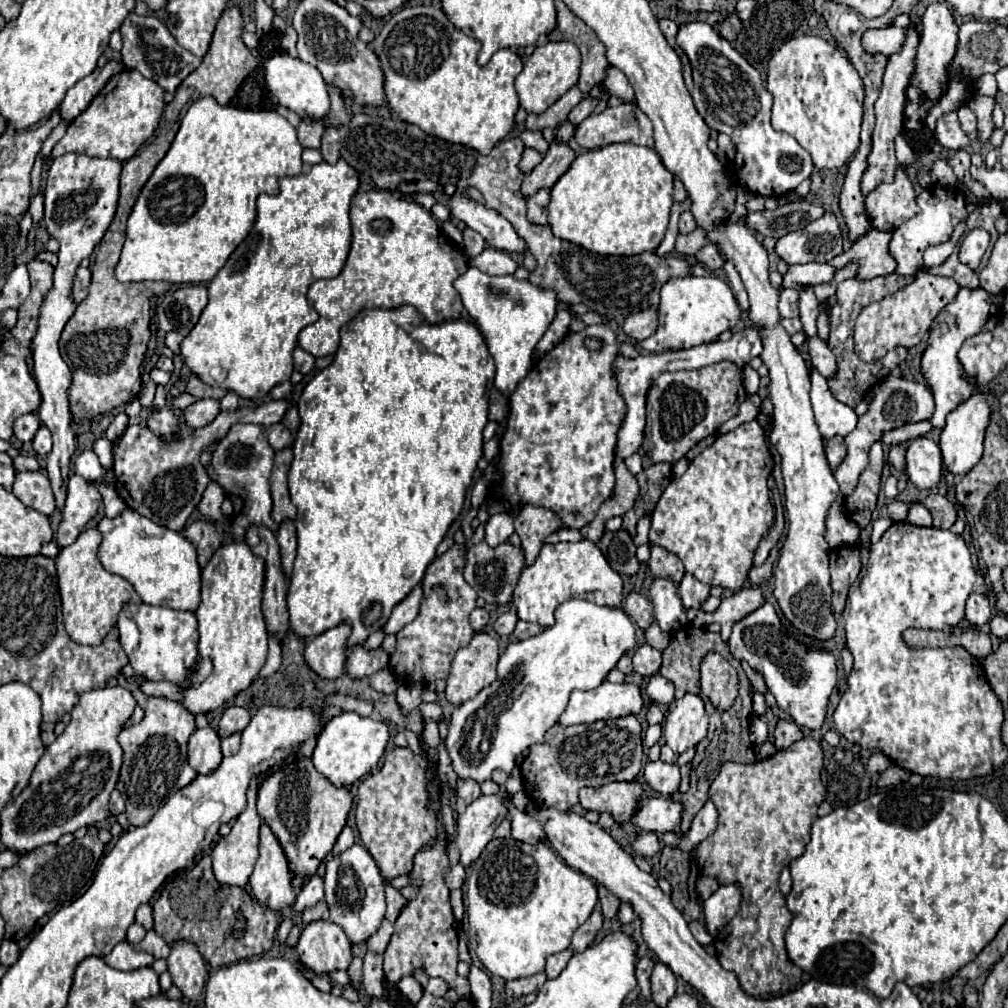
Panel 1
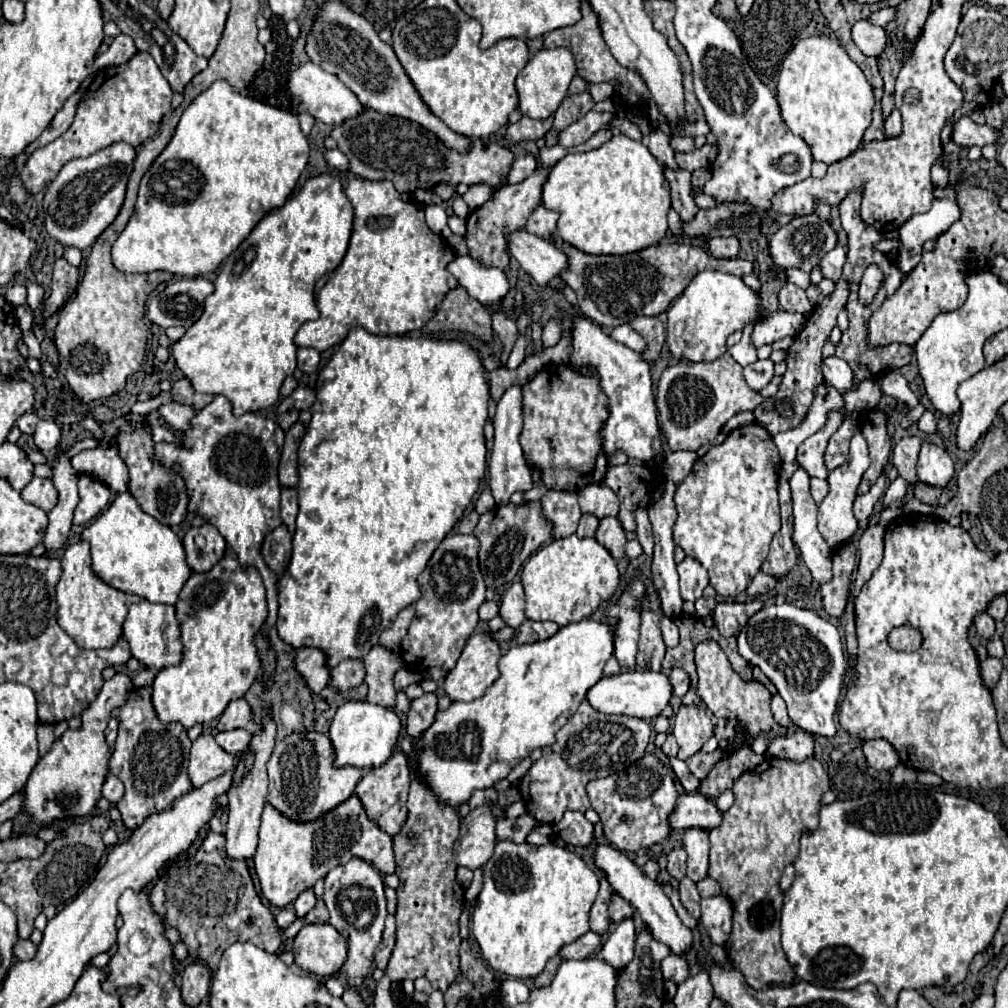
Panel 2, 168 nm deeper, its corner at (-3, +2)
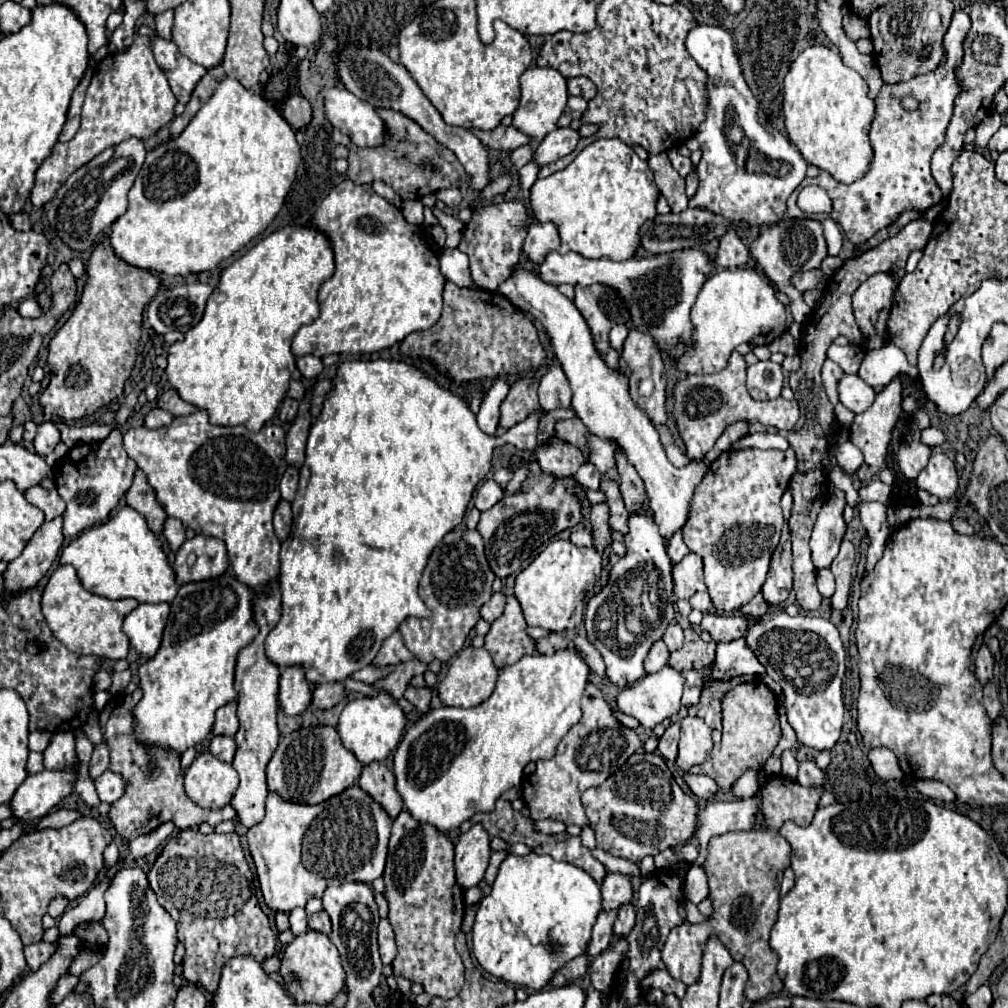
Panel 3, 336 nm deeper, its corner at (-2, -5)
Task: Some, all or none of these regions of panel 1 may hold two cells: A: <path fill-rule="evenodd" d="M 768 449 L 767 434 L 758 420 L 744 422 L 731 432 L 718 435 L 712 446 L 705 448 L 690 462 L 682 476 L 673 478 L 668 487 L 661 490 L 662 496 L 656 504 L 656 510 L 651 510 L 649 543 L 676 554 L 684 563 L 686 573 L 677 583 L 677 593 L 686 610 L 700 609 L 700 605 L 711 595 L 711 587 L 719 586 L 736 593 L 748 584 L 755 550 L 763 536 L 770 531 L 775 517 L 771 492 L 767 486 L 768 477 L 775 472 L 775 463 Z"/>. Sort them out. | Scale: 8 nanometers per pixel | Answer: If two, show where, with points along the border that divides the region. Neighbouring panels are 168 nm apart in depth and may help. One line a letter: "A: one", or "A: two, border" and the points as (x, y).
A: two, border (686, 572), (689, 571), (710, 587)

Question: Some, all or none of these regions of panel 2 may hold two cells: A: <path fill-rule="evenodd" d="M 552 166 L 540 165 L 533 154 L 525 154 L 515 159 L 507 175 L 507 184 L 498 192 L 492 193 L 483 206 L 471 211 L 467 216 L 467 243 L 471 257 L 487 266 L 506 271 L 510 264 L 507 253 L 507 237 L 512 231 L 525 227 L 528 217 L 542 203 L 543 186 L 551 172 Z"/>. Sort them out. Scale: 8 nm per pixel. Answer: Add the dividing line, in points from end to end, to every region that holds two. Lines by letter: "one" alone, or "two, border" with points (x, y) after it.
A: two, border (539, 164), (525, 179), (517, 183), (507, 184)

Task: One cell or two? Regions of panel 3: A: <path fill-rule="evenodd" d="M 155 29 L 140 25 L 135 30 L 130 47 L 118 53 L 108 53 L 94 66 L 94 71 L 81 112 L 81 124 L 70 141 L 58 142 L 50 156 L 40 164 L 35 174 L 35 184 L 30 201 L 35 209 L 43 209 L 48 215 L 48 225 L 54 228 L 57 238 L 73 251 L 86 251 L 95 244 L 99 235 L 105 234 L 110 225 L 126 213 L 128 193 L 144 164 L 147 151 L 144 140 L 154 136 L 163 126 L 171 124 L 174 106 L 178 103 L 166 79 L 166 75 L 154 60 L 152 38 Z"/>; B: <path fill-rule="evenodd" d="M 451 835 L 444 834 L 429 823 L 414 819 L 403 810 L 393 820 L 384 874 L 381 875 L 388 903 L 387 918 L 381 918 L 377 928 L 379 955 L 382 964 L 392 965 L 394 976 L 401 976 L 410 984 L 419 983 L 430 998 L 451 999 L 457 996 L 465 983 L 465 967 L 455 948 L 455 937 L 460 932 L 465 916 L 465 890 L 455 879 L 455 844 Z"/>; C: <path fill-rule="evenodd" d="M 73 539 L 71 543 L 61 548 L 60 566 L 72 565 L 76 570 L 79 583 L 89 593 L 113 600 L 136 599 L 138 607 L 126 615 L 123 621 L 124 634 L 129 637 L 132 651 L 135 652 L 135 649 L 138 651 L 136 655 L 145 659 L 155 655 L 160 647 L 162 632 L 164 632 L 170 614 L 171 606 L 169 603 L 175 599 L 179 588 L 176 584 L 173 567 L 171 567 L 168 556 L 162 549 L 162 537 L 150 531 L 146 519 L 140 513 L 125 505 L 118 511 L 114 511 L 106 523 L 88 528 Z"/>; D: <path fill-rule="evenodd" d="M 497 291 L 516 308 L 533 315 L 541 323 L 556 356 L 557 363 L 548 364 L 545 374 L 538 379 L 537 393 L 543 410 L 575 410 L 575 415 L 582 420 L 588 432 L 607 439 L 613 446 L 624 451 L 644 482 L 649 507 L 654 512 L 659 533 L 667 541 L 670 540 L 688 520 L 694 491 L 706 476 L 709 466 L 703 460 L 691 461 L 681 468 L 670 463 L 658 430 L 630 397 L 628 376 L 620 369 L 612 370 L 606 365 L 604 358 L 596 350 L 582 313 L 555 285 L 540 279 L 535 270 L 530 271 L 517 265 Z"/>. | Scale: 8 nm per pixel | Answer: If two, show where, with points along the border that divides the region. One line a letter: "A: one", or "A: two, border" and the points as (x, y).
A: two, border (143, 140), (131, 136), (102, 150), (80, 166), (57, 189), (43, 209)
B: two, border (387, 918), (394, 935), (396, 947), (395, 957), (391, 963)
C: two, border (139, 604), (142, 602), (163, 601), (168, 604)
D: two, border (557, 363), (567, 378), (572, 393), (571, 405), (573, 408)

